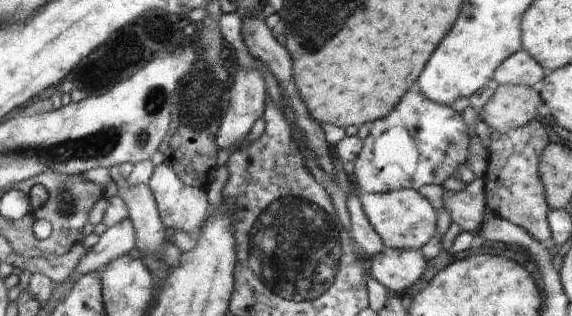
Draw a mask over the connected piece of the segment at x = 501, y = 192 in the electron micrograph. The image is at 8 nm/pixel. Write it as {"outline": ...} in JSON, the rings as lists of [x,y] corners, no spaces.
{"outline":[[[537,118],[518,129],[510,129],[508,133],[491,130],[489,133],[491,140],[487,149],[489,157],[483,176],[489,214],[498,215],[521,227],[535,240],[548,241],[551,237],[547,221],[550,209],[539,175],[540,155],[548,145],[548,133]]]}

